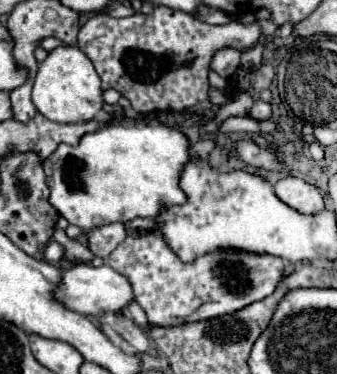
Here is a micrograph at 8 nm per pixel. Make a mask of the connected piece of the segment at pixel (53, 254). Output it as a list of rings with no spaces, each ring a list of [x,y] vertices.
[[[50,240],[50,242],[48,242],[48,246],[46,246],[46,248],[44,248],[44,252],[42,252],[42,260],[46,260],[46,262],[54,264],[54,262],[62,260],[62,254],[64,254],[64,248],[62,248],[58,242]]]

